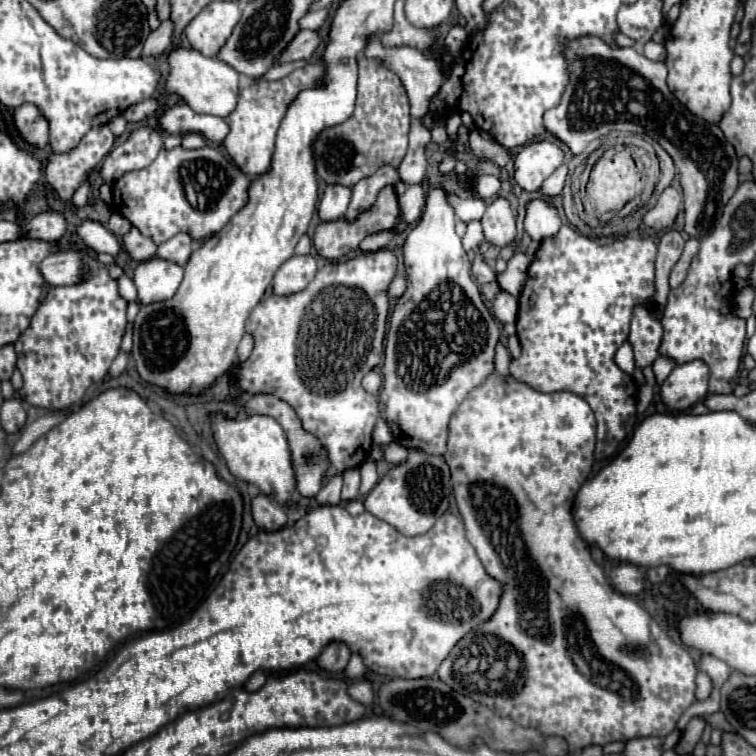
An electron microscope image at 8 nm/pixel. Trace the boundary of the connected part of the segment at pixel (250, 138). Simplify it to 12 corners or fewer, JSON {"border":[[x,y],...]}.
{"border":[[322,64],[240,90],[224,148],[264,174],[288,104],[318,86]]}

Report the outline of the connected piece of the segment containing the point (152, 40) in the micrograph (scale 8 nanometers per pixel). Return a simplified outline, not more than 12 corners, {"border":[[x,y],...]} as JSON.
{"border":[[162,22],[144,42],[146,56],[172,48],[174,24]]}

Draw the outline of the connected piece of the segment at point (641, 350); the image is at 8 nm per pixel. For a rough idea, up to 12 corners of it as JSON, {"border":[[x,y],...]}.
{"border":[[634,306],[628,342],[636,368],[658,358],[662,324]]}

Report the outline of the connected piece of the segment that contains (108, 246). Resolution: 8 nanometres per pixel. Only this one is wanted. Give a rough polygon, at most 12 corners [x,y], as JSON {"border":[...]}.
{"border":[[82,222],[78,236],[94,252],[118,256],[120,240],[100,222]]}

